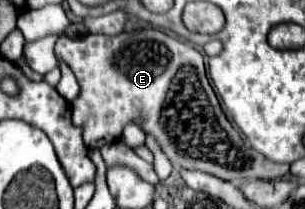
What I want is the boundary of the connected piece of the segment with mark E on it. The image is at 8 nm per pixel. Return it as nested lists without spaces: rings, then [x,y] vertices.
[[[141,28],[117,36],[87,34],[83,40],[61,36],[55,44],[55,54],[71,68],[79,82],[79,96],[71,102],[71,122],[83,128],[87,148],[99,148],[119,140],[123,128],[133,122],[157,140],[177,170],[201,170],[227,182],[251,178],[273,180],[289,172],[289,164],[267,160],[245,138],[241,148],[241,134],[223,114],[217,96],[215,104],[211,102],[195,66],[191,66],[203,64],[203,56],[189,42],[185,46],[185,42],[157,28]]]

